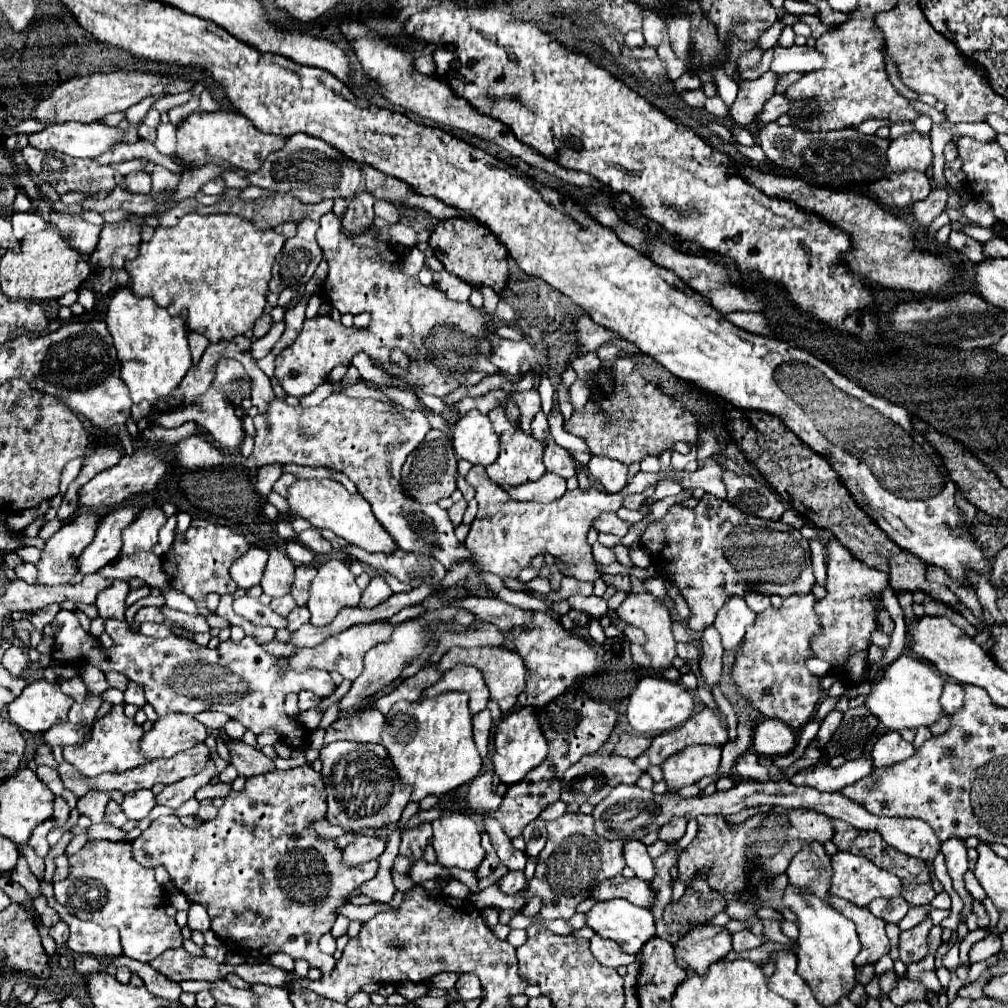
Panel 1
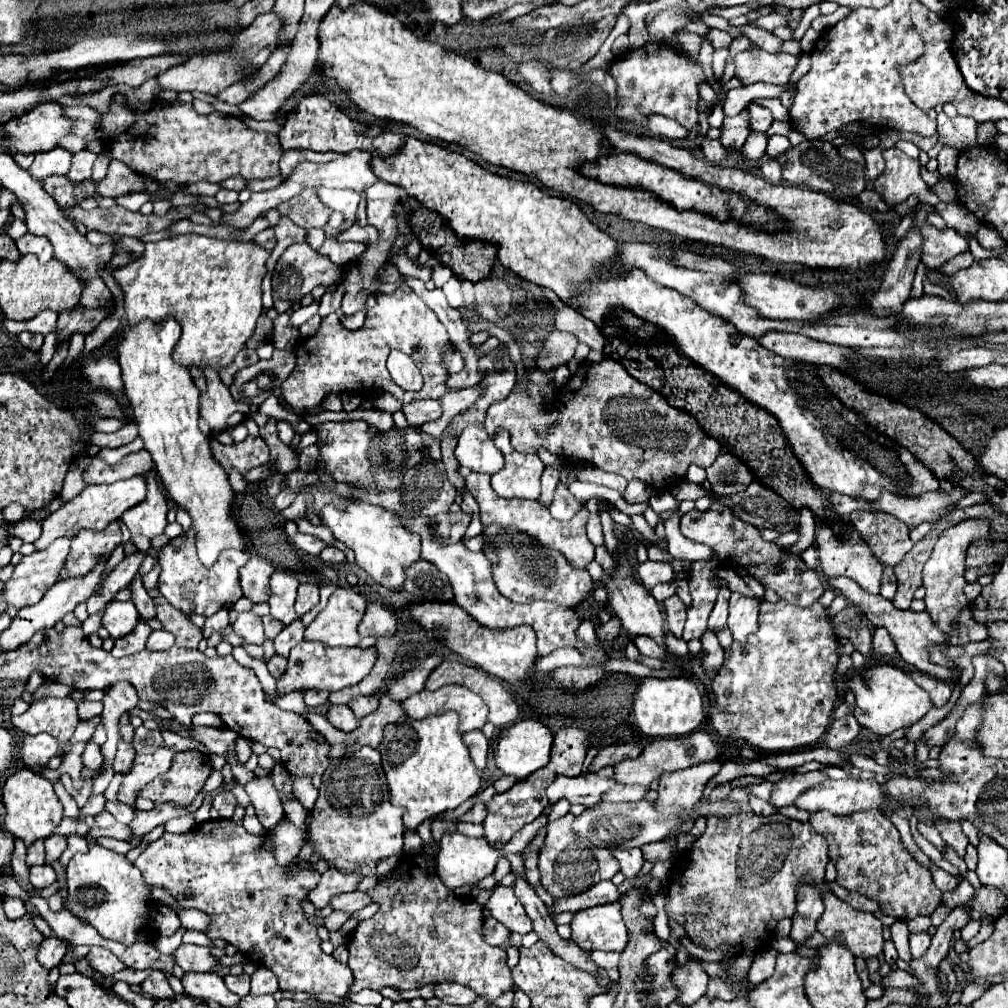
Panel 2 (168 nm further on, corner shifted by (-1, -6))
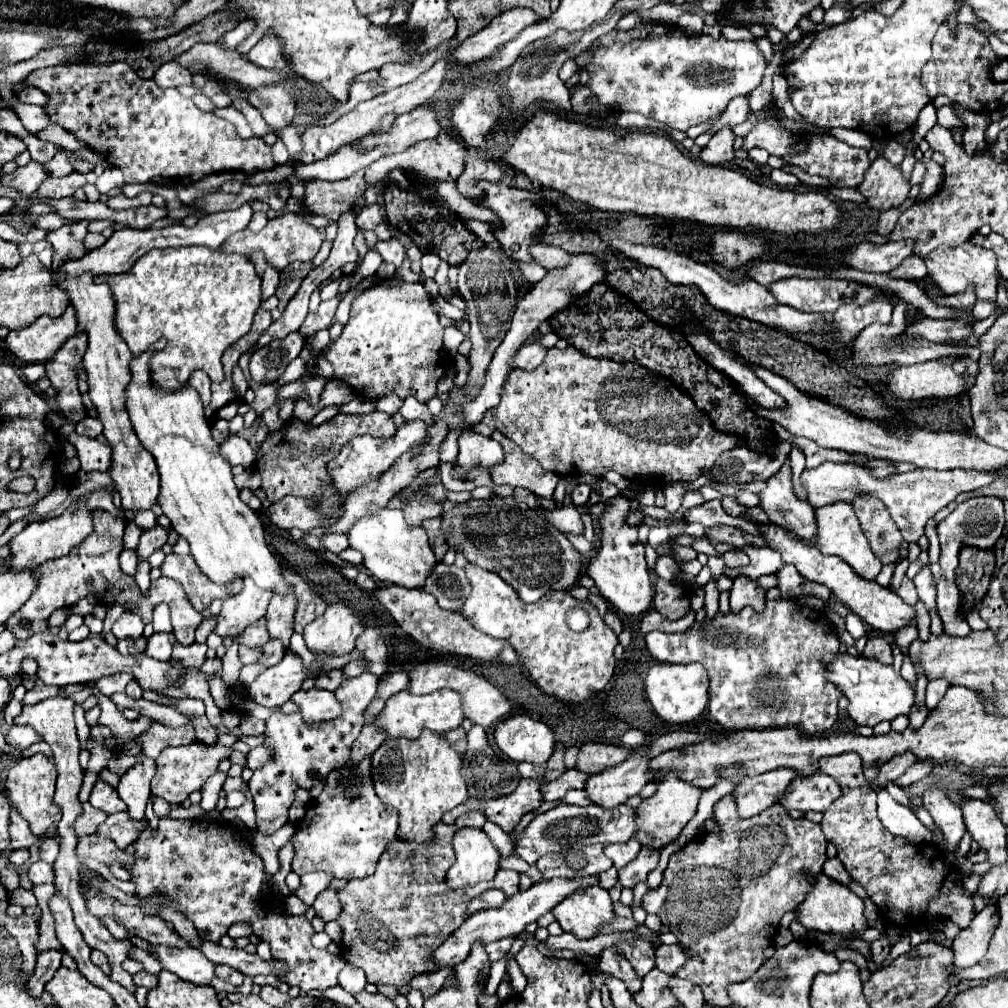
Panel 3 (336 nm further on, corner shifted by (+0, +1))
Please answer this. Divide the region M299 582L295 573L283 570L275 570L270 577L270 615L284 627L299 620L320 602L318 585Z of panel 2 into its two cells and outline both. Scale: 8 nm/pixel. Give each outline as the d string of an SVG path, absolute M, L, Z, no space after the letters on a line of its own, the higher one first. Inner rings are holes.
M275 570L270 577L271 596L268 603L271 606L270 615L284 627L288 627L300 616L295 611L296 595L300 587L295 573Z
M309 582L300 584L294 604L297 615L302 616L309 613L320 602L319 597L318 585Z

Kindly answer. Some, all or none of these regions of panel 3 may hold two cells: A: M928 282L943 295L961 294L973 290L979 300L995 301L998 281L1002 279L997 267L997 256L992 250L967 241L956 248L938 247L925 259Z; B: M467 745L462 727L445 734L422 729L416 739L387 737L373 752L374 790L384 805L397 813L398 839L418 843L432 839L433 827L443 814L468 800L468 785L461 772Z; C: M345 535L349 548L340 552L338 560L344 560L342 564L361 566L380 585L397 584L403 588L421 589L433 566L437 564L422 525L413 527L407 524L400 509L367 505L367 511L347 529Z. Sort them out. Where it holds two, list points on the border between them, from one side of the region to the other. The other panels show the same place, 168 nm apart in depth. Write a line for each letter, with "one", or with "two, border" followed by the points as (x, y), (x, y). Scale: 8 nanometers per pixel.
A: one
B: two, border (444, 734), (453, 748), (462, 755)
C: two, border (349, 548), (352, 547), (361, 555), (361, 565)

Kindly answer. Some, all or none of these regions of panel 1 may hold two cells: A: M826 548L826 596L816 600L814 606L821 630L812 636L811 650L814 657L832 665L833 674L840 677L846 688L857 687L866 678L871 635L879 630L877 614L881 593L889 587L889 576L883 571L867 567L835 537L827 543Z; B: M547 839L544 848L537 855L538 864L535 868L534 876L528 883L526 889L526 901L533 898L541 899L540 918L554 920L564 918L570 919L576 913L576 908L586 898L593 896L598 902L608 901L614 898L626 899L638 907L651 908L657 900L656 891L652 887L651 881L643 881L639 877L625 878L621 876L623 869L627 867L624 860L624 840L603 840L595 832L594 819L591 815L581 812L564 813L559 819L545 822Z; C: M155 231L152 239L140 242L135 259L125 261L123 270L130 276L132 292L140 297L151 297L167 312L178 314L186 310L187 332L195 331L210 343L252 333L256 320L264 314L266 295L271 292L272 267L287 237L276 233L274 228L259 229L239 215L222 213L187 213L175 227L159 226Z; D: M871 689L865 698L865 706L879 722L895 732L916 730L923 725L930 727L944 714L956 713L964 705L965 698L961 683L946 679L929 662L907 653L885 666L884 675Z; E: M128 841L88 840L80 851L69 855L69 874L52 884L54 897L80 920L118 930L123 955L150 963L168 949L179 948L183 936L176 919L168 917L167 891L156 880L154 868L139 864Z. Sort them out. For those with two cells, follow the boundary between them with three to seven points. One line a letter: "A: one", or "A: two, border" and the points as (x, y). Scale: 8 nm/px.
A: one
B: two, border (620, 876), (603, 880), (593, 890), (593, 895)
C: one
D: two, border (946, 679), (939, 697), (939, 703), (945, 713)
E: one

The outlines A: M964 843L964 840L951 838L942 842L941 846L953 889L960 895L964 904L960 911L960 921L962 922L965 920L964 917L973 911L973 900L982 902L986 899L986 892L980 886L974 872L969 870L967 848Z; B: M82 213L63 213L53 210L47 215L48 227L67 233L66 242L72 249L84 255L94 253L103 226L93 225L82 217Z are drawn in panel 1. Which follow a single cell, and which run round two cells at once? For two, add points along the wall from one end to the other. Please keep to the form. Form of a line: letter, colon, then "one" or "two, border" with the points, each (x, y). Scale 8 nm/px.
A: two, border (969, 870), (964, 875), (963, 881), (965, 889), (973, 899)
B: one

